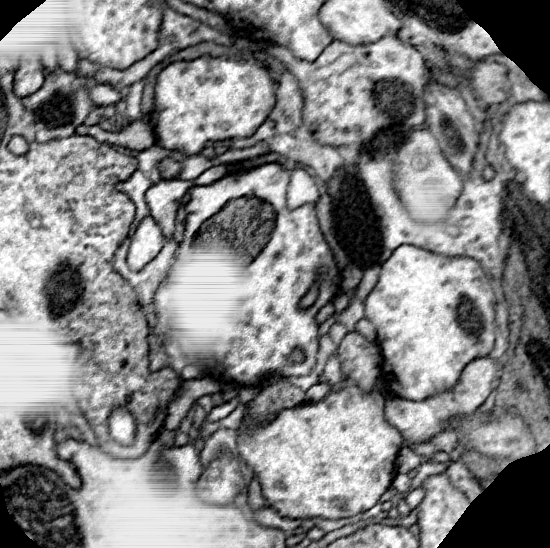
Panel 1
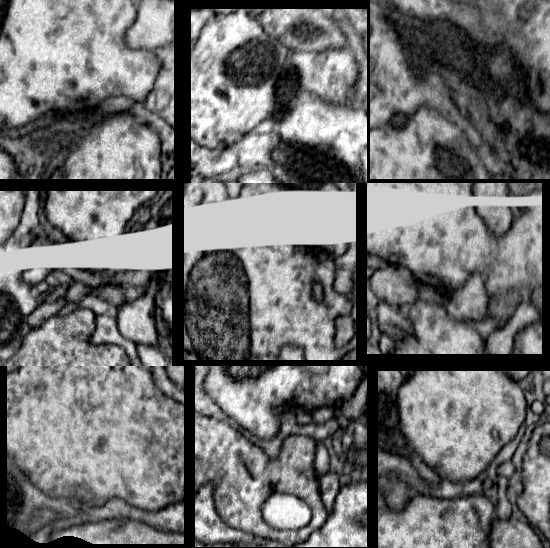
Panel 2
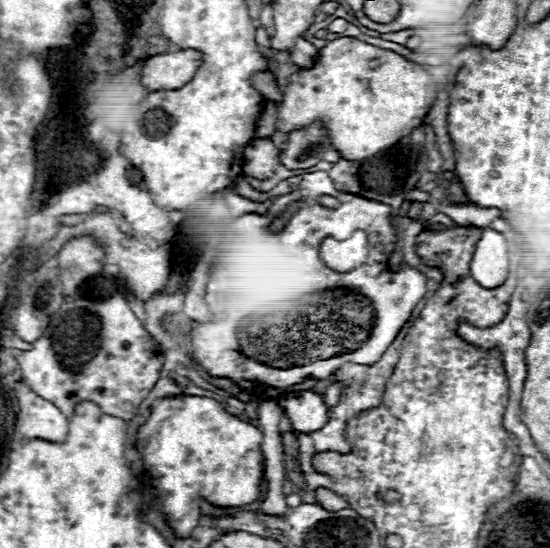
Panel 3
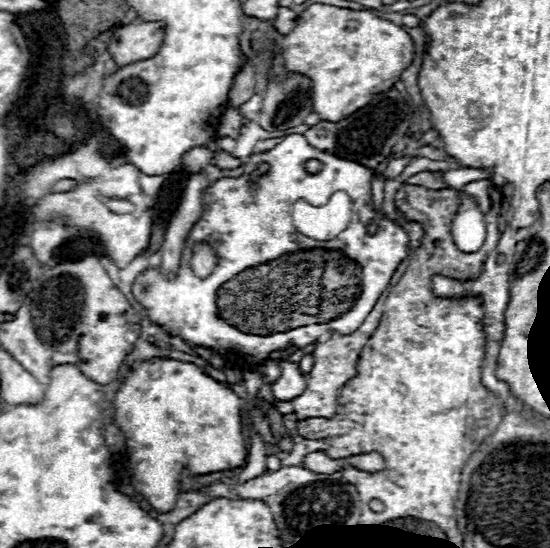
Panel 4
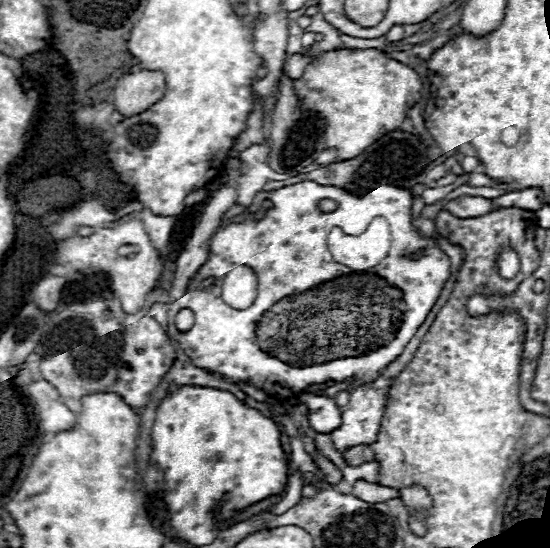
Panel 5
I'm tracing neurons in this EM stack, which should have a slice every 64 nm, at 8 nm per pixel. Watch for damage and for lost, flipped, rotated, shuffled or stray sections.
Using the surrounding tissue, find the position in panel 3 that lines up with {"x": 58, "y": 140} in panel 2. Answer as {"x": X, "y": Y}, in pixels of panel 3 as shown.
{"x": 178, "y": 501}

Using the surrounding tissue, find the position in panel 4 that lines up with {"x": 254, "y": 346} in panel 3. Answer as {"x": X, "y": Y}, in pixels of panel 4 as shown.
{"x": 232, "y": 311}

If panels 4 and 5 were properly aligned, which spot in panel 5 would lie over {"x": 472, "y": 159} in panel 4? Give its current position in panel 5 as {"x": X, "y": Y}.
{"x": 508, "y": 185}

